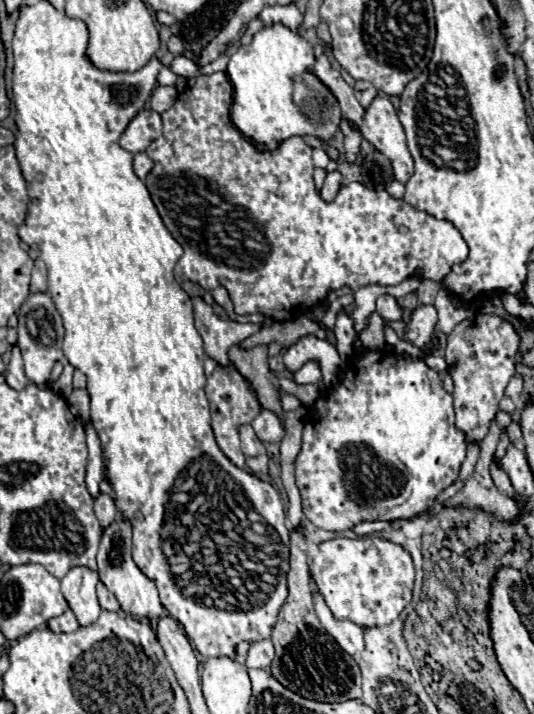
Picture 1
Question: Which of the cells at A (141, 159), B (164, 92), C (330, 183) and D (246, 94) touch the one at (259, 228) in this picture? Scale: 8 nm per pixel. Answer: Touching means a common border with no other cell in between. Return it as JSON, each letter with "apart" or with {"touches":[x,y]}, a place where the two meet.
{"A":{"touches":[153,164]},"B":{"touches":[172,105]},"C":{"touches":[332,199]},"D":{"touches":[231,106]}}

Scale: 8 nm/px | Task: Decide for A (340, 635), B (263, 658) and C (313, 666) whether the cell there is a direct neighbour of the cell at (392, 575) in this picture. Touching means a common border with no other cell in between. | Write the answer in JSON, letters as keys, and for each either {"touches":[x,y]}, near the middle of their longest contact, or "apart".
{"A":{"touches":[333,614]},"B":"apart","C":{"touches":[309,574]}}

